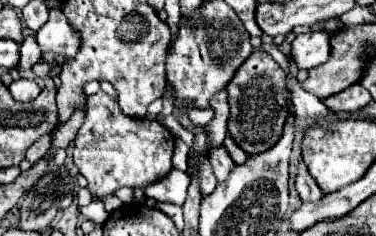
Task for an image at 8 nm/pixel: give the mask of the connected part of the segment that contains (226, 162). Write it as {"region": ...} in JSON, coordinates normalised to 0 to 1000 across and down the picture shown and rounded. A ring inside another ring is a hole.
{"region":[[[566,623],[561,657],[556,657],[556,682],[561,682],[561,708],[566,708],[566,733],[577,750],[577,767],[598,767],[604,742],[614,733],[614,716],[625,708],[620,674],[609,665],[609,648],[588,623]]]}

